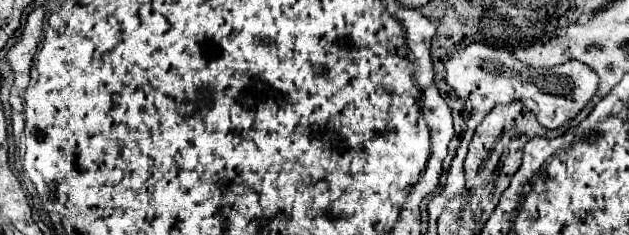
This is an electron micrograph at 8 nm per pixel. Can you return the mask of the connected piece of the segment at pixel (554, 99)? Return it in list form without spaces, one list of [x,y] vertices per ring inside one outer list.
[[[471,42],[465,48],[453,50],[451,54],[447,54],[443,58],[443,64],[445,64],[447,86],[451,86],[463,102],[471,100],[471,104],[465,104],[465,112],[469,114],[469,118],[467,118],[467,130],[465,130],[463,140],[461,140],[461,148],[457,150],[449,170],[447,170],[447,180],[441,188],[441,194],[435,194],[427,204],[429,216],[439,216],[441,204],[463,190],[463,186],[465,186],[463,160],[467,156],[467,150],[463,150],[463,148],[465,148],[465,144],[471,142],[475,128],[485,118],[485,114],[489,114],[491,108],[495,108],[497,104],[521,102],[521,104],[525,104],[525,108],[529,112],[535,114],[535,118],[541,126],[559,128],[579,114],[579,110],[597,92],[597,82],[599,82],[599,76],[595,72],[591,72],[591,68],[585,66],[583,62],[571,60],[571,62],[547,68],[547,72],[545,72],[545,68],[537,70],[537,68],[525,66],[505,48],[491,48],[491,46],[481,44],[481,42]]]

